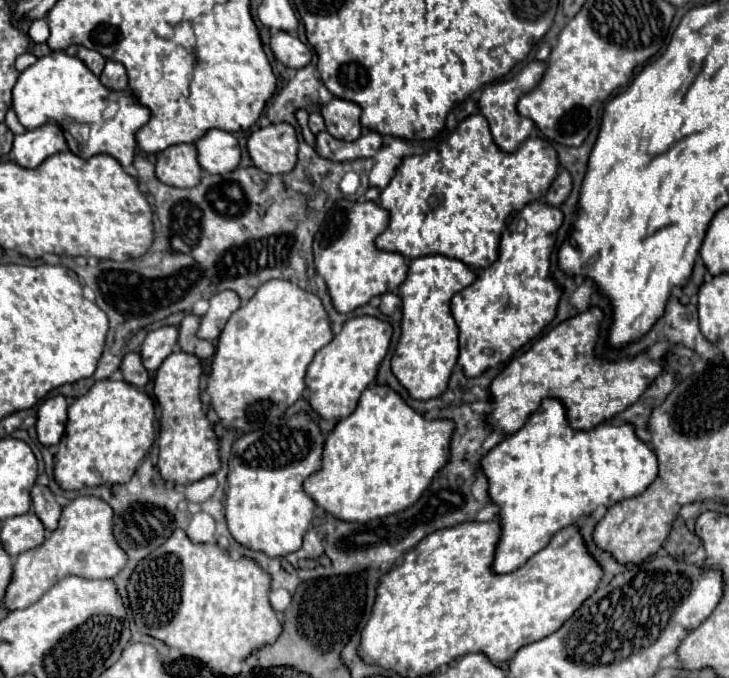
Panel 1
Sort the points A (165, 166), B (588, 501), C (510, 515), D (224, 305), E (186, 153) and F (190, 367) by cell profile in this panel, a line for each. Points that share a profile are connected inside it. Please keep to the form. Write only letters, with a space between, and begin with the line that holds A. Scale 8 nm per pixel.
A E
B C
D
F

